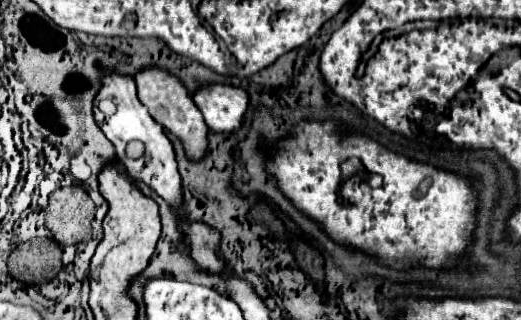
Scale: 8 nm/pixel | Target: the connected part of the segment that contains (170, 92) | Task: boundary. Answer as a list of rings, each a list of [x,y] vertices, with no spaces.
[[[144,70],[136,74],[134,80],[138,86],[138,98],[148,108],[150,116],[180,140],[186,156],[192,162],[202,162],[208,154],[208,126],[200,116],[200,110],[192,102],[192,98],[188,96],[184,84],[162,70]]]

